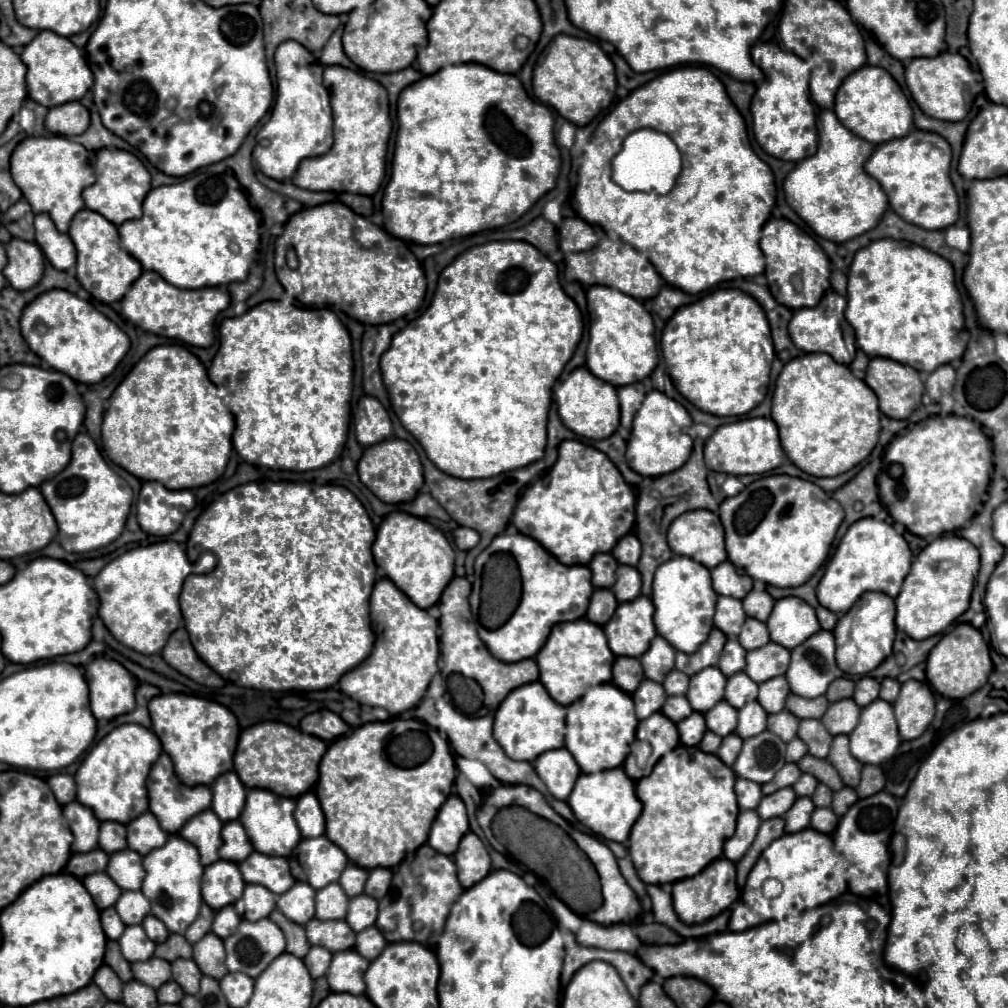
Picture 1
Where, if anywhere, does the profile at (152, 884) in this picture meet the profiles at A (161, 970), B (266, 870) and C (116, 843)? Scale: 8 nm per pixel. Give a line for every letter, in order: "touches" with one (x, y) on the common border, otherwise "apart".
A: apart
B: apart
C: apart

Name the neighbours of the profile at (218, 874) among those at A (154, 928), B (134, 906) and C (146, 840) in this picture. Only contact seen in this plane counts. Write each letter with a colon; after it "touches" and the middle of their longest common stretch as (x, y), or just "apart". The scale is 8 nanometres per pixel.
A: apart
B: apart
C: apart

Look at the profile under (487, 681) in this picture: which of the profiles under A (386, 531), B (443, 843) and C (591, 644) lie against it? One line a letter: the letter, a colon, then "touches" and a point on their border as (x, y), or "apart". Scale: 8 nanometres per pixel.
A: touches (444, 589)
B: apart
C: touches (538, 668)

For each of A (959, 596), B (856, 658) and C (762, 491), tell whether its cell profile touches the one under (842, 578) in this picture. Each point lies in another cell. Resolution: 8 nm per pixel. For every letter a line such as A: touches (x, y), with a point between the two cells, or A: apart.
A: touches (904, 578)
B: touches (865, 592)
C: touches (830, 554)

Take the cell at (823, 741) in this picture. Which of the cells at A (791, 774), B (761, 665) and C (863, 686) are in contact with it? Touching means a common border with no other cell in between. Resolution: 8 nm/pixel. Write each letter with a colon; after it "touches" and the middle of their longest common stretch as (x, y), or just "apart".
A: apart
B: apart
C: apart

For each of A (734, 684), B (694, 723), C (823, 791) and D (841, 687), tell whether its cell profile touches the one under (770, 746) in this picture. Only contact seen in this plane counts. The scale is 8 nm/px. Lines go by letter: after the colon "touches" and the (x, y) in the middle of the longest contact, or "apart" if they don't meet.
A: apart
B: apart
C: apart
D: apart

